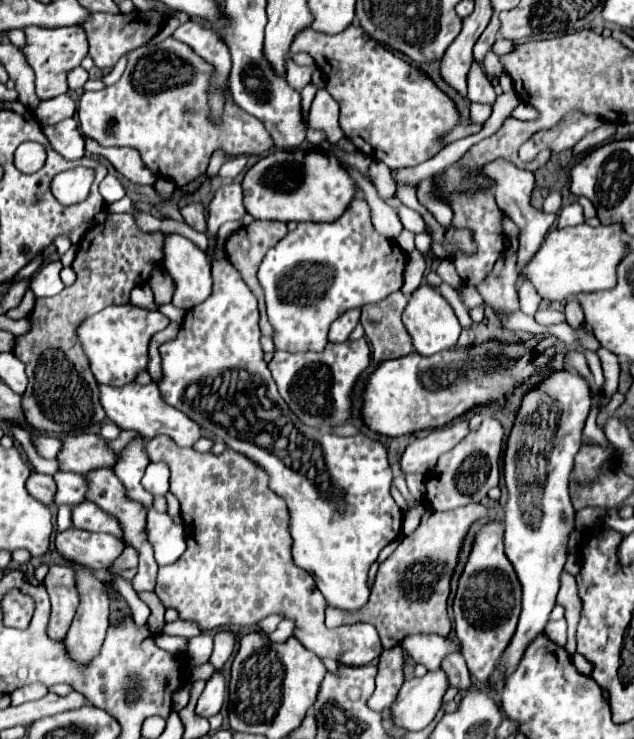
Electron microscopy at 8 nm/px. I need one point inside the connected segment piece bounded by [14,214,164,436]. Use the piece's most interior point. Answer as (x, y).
(113, 258)

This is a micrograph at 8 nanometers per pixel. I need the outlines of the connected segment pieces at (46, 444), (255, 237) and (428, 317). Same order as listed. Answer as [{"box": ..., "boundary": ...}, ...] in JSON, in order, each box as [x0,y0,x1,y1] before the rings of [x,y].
[{"box":[34,434,62,458],"boundary":[[[44,434],[38,436],[38,438],[34,440],[34,446],[36,446],[38,454],[44,456],[44,458],[56,458],[56,456],[58,456],[58,450],[62,450],[62,442],[60,442],[60,438],[44,436]]]},{"box":[226,220,288,338],"boundary":[[[256,220],[252,222],[250,226],[244,226],[240,228],[236,234],[232,234],[226,242],[226,254],[230,258],[230,262],[234,264],[234,268],[242,274],[244,282],[248,284],[248,288],[254,292],[254,296],[258,298],[258,308],[260,308],[260,328],[262,328],[262,334],[264,336],[270,336],[274,338],[274,328],[270,326],[268,322],[268,316],[266,316],[266,306],[264,306],[264,292],[262,292],[262,286],[258,284],[258,278],[256,278],[256,272],[258,272],[258,266],[262,262],[262,258],[266,256],[266,252],[276,246],[284,236],[288,234],[288,228],[284,222],[270,222],[270,220]]]},{"box":[402,284,460,356],"boundary":[[[420,284],[412,296],[410,296],[410,302],[404,310],[404,316],[402,316],[402,322],[408,330],[408,334],[412,336],[412,344],[414,344],[414,350],[422,356],[432,356],[436,352],[442,352],[442,350],[448,350],[450,346],[454,346],[458,342],[458,336],[460,336],[460,322],[452,310],[452,306],[446,302],[446,298],[430,284]]]}]

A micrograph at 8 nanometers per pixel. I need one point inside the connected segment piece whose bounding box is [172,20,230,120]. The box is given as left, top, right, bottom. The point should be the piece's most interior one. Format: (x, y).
(205, 42)

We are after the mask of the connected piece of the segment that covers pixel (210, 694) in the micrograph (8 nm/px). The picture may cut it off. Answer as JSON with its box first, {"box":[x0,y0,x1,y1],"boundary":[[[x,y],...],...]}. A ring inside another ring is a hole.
{"box":[196,672,224,718],"boundary":[[[214,672],[212,678],[206,682],[206,688],[202,692],[202,696],[198,698],[198,706],[196,706],[196,714],[202,718],[210,718],[214,714],[220,712],[224,702],[224,676],[222,672]]]}

